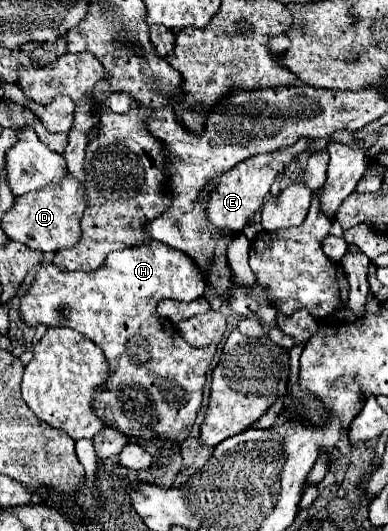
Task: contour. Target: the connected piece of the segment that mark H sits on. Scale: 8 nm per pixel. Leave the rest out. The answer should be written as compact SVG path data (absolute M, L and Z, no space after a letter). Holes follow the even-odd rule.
M153 240L139 248L111 252L105 264L93 272L61 272L53 264L41 264L33 284L29 286L29 292L21 298L21 318L29 326L69 326L85 334L105 352L111 374L107 390L97 396L93 406L97 414L107 422L107 426L115 426L129 438L171 438L183 442L189 436L201 408L201 396L207 380L207 370L215 356L215 346L189 346L179 336L173 322L161 318L156 308L161 298L195 300L203 296L203 290L205 280L201 278L201 270L193 264L193 260L189 260L183 252L175 248ZM59 308L65 308L65 320L57 318Z

